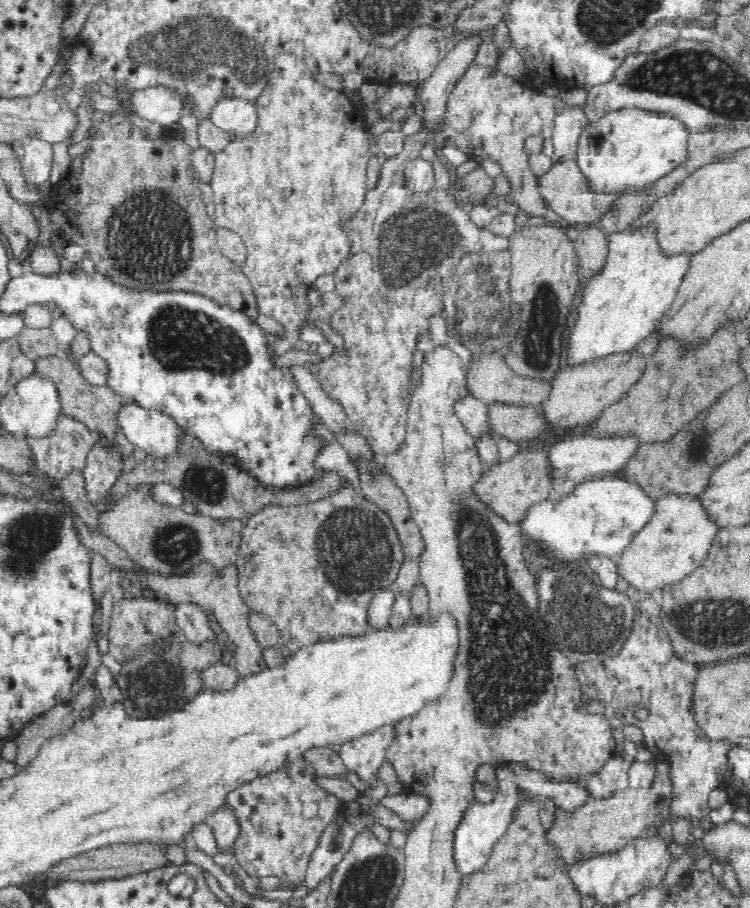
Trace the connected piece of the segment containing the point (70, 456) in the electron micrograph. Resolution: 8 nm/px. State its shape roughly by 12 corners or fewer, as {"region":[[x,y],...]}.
{"region":[[62,414],[50,436],[26,440],[36,467],[60,481],[84,468],[97,437]]}

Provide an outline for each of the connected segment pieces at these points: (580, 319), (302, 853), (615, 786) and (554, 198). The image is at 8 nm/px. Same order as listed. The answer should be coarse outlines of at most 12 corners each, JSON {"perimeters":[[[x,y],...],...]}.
{"perimeters":[[[652,228],[609,233],[582,287],[568,366],[648,339],[690,255]],[[300,756],[232,789],[248,876],[305,880],[348,805]],[[611,759],[598,773],[570,781],[595,800],[628,786],[632,761]],[[573,158],[538,177],[566,225],[598,223],[622,193],[596,191]]]}

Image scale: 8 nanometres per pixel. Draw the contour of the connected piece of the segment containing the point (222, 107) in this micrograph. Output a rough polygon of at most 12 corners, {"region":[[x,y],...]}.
{"region":[[217,98],[207,117],[233,137],[257,123],[255,103]]}

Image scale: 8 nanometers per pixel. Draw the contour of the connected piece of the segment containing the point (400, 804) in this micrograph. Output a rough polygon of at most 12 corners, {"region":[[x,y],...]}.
{"region":[[426,793],[384,796],[380,804],[403,820],[424,817],[432,800]]}

